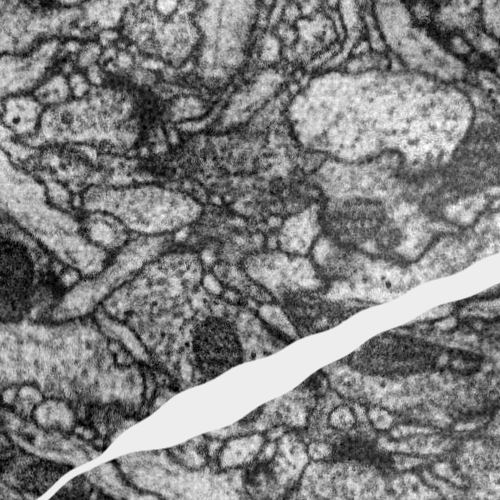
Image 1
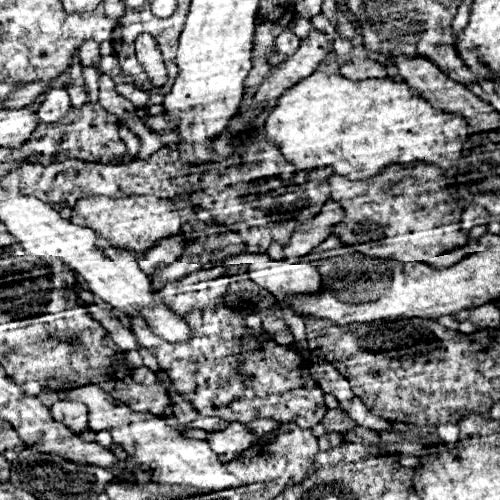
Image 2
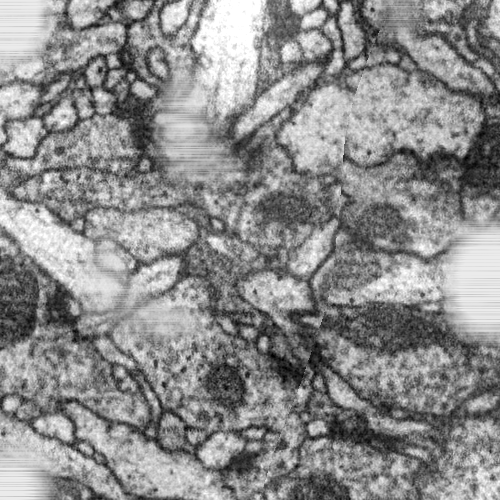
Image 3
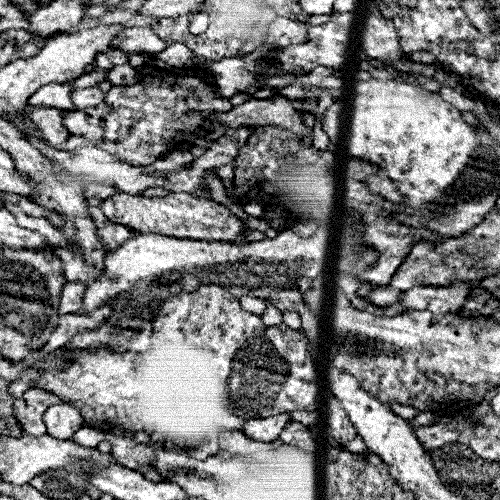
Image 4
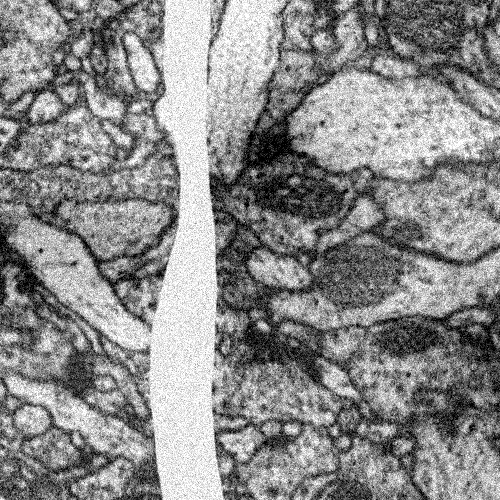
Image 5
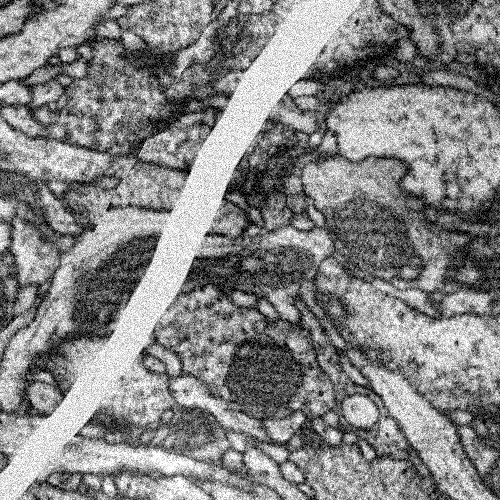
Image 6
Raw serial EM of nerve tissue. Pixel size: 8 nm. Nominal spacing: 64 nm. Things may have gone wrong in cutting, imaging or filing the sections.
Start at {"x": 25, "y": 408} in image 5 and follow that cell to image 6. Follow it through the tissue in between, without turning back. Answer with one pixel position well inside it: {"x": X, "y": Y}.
{"x": 46, "y": 399}

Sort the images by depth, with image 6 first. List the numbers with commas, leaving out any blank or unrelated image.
6, 4, 1, 3, 2, 5

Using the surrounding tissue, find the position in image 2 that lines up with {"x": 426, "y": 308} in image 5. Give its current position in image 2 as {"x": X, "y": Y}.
{"x": 420, "y": 309}

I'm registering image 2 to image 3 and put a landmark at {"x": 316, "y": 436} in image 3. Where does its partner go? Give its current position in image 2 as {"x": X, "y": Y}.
{"x": 325, "y": 448}

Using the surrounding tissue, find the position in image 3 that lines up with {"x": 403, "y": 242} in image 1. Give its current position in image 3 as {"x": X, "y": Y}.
{"x": 415, "y": 244}

